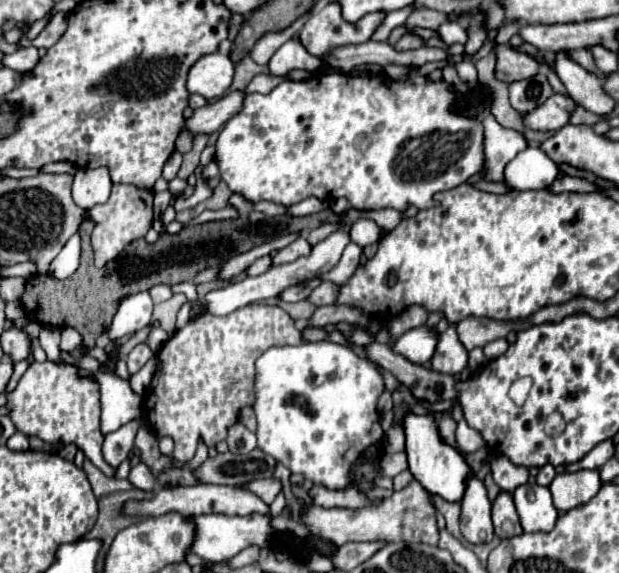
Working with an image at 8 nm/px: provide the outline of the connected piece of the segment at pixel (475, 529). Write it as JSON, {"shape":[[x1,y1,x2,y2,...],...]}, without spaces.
{"shape":[[474,475,470,485,466,485,466,497,462,497,462,517,460,529,470,543,486,543,494,537,494,527,490,519,490,499,486,495,484,483]]}

